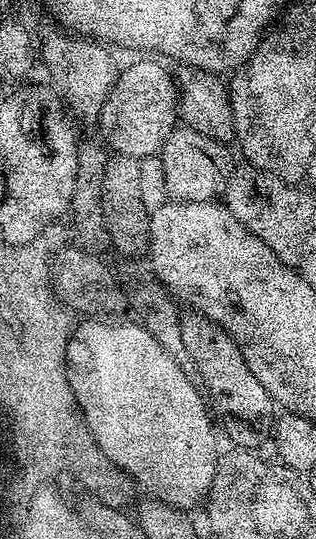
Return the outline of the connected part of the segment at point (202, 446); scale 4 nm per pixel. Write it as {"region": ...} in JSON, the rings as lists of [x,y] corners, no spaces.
{"region":[[[84,320],[81,326],[79,323],[73,329],[68,340],[70,388],[76,394],[86,424],[102,452],[124,469],[137,487],[145,486],[153,499],[189,508],[207,495],[216,478],[216,430],[208,415],[209,403],[197,383],[182,372],[175,357],[168,354],[139,321],[116,321],[120,320]]]}

